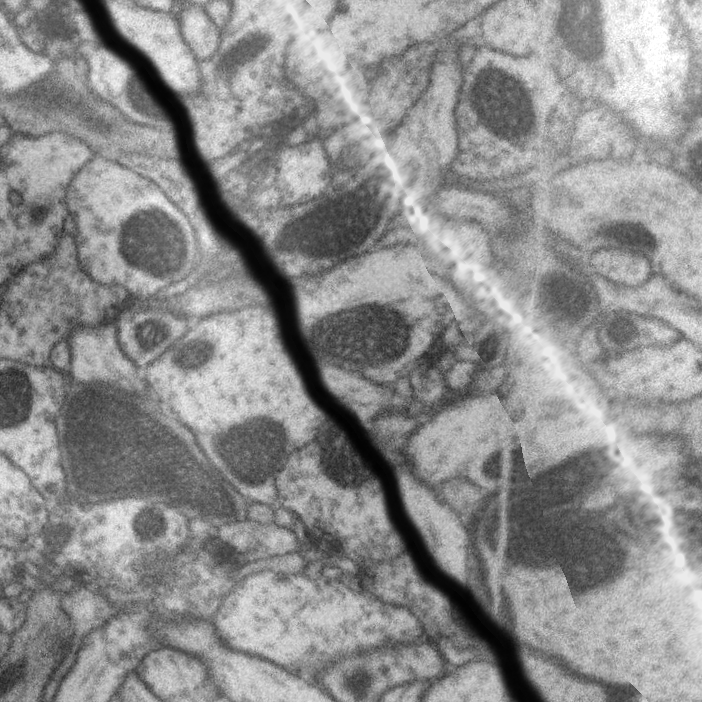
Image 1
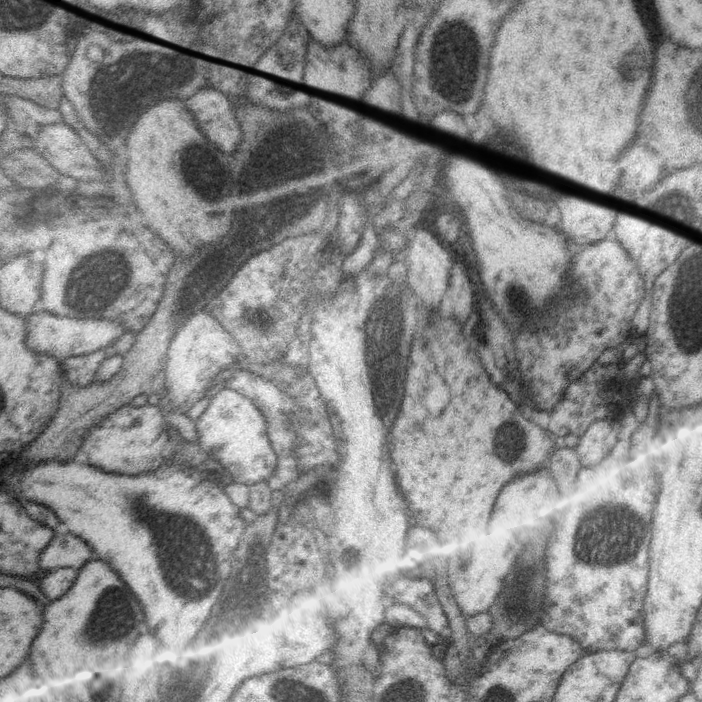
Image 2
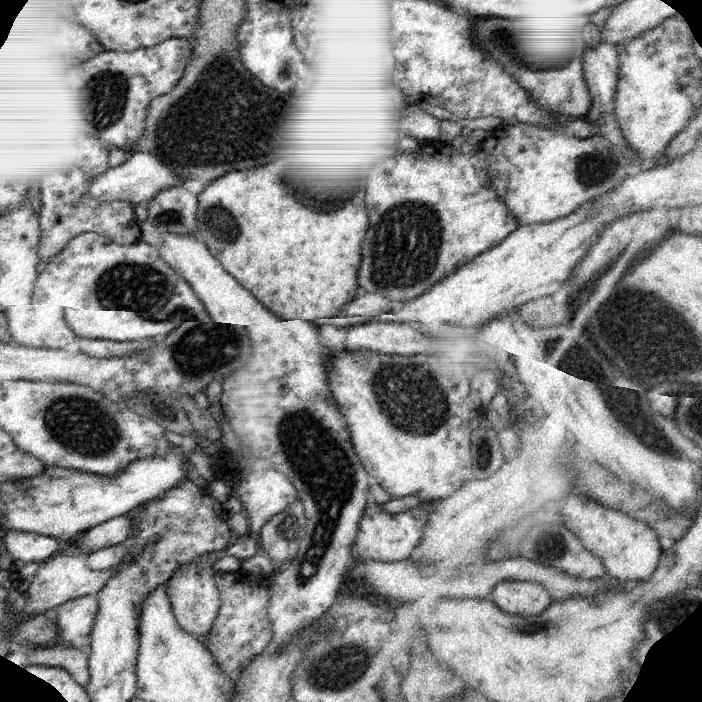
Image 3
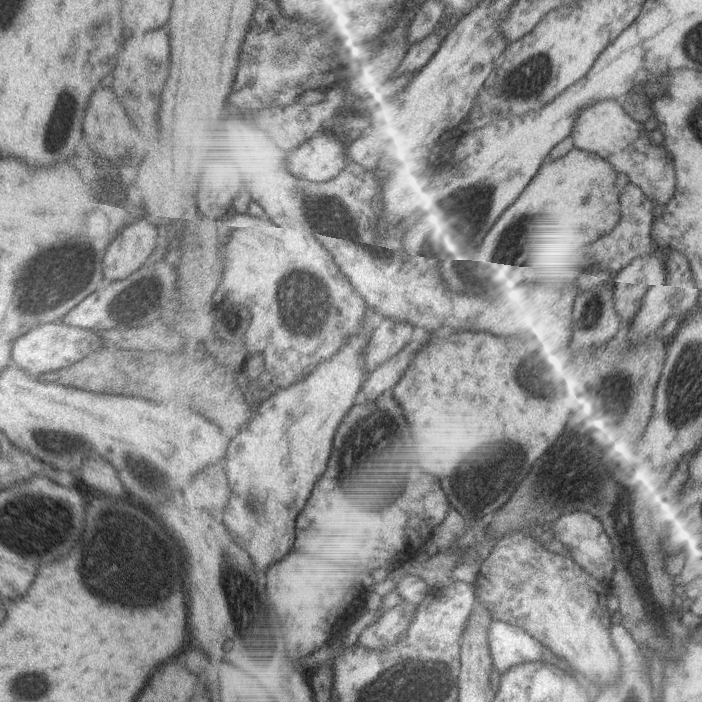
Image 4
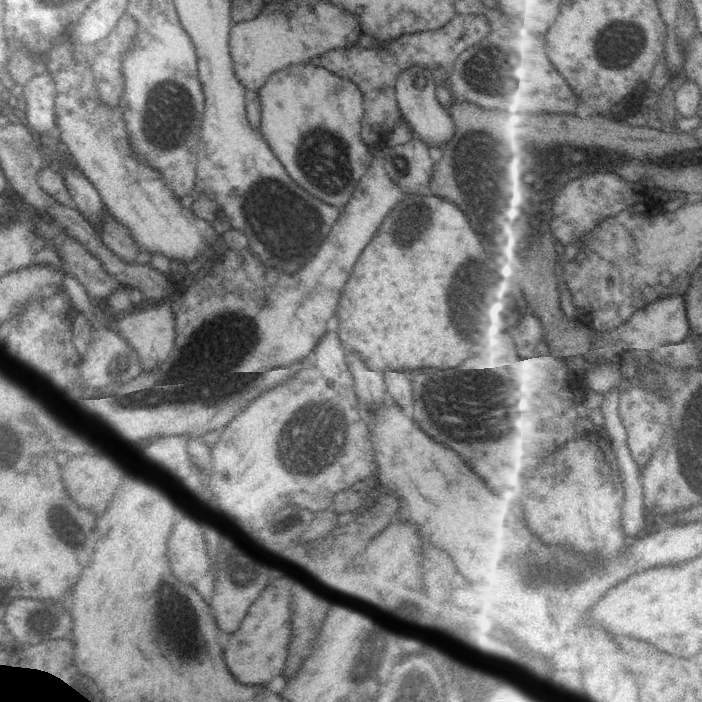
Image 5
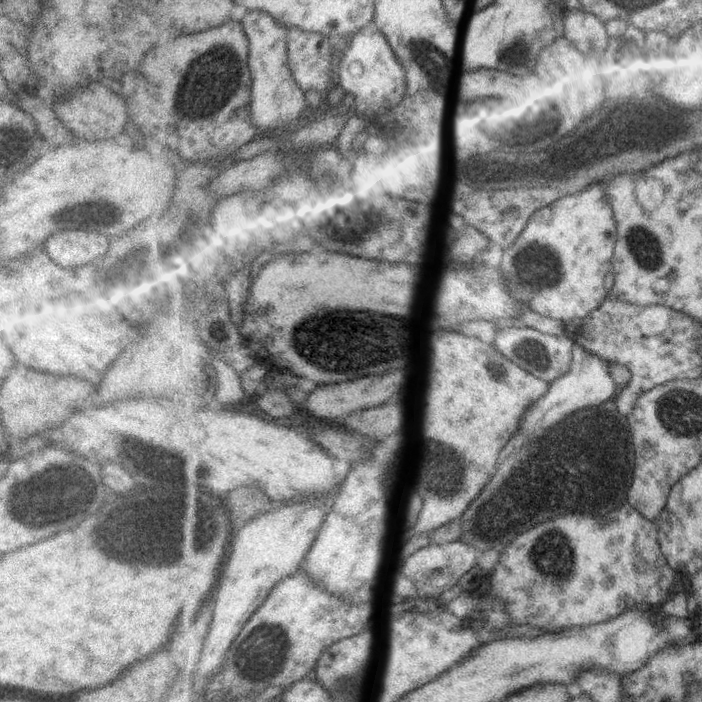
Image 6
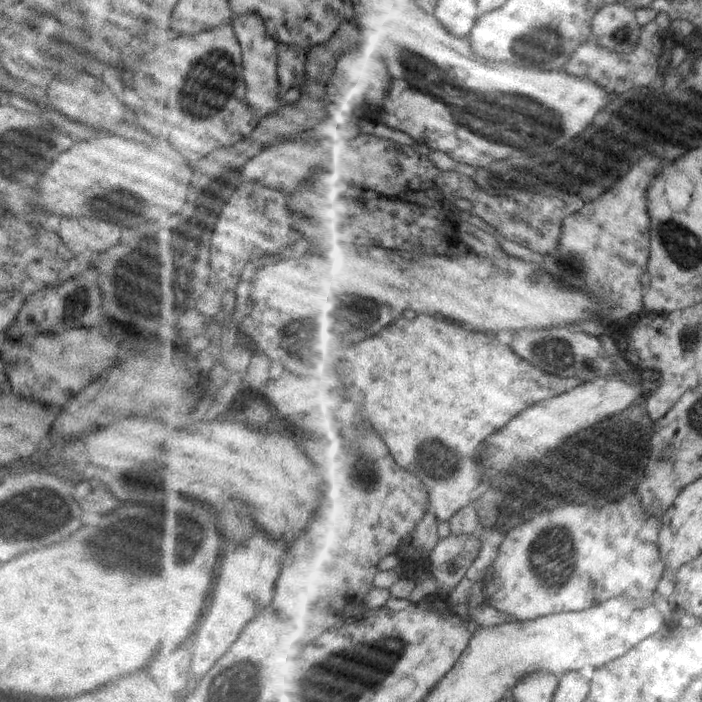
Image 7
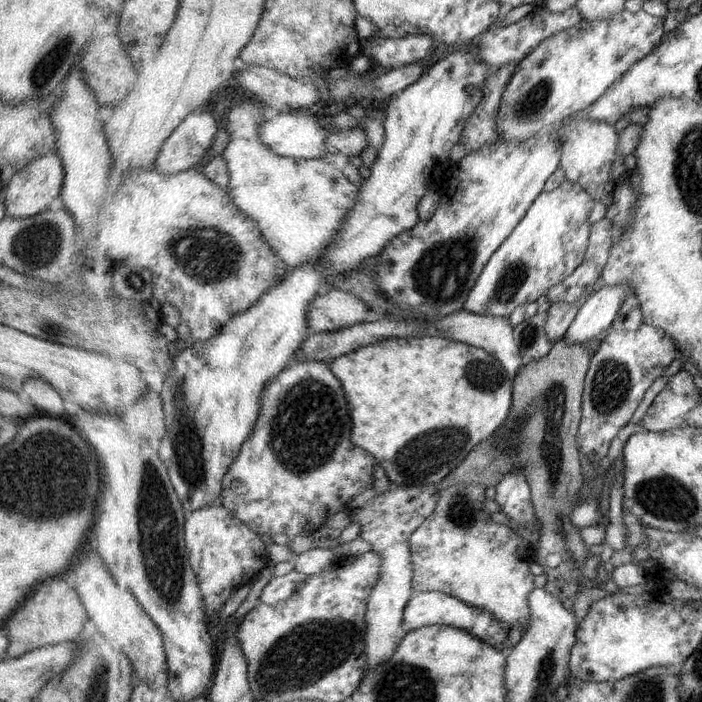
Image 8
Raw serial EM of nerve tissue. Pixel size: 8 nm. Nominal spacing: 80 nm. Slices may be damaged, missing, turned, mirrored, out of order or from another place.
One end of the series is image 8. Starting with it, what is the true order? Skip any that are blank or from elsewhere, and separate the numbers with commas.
8, 4, 5, 3, 1, 6, 7, 2

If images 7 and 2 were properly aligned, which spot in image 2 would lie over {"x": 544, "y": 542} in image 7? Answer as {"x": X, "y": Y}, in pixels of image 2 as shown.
{"x": 585, "y": 531}

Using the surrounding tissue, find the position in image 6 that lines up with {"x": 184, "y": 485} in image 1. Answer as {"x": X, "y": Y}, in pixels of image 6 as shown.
{"x": 514, "y": 508}

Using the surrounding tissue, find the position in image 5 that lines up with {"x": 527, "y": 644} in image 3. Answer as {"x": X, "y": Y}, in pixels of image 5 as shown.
{"x": 142, "y": 578}

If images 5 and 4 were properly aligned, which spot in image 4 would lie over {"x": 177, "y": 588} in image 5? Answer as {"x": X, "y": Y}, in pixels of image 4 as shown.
{"x": 95, "y": 260}

